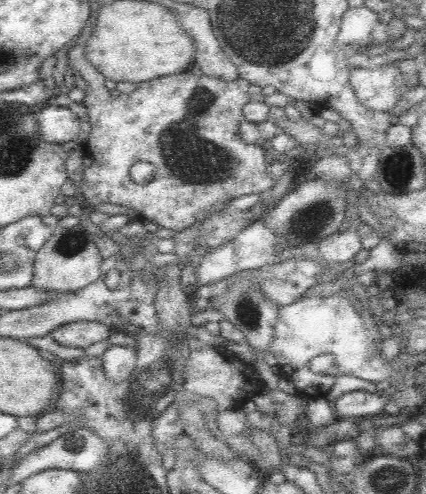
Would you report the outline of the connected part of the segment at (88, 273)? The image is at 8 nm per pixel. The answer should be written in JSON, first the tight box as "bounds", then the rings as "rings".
{"bounds":[30,224,102,294],"rings":[[[80,224],[71,228],[56,226],[53,235],[35,254],[30,286],[56,294],[80,290],[100,278],[102,258],[94,242],[94,232],[86,232]]]}

